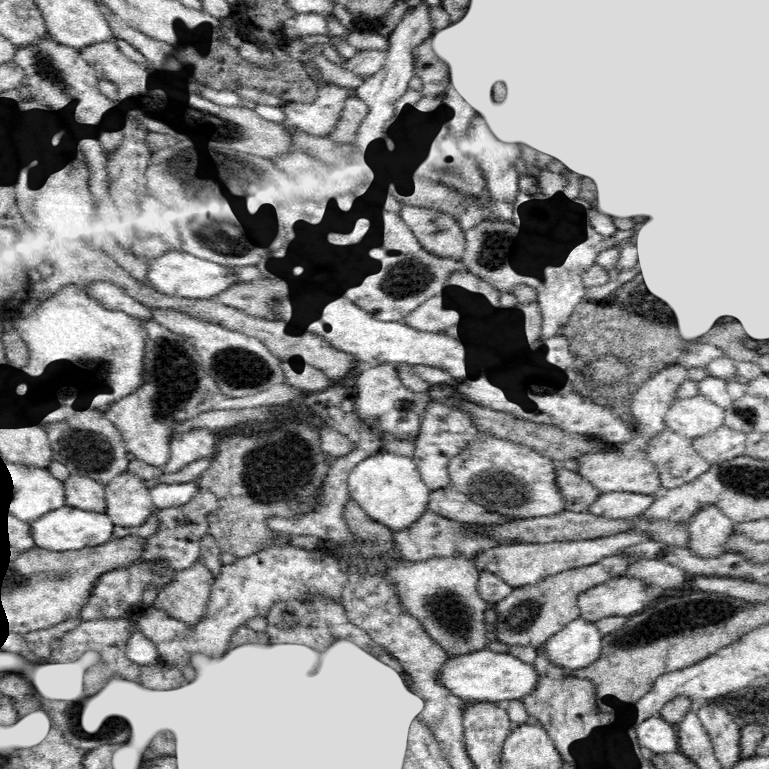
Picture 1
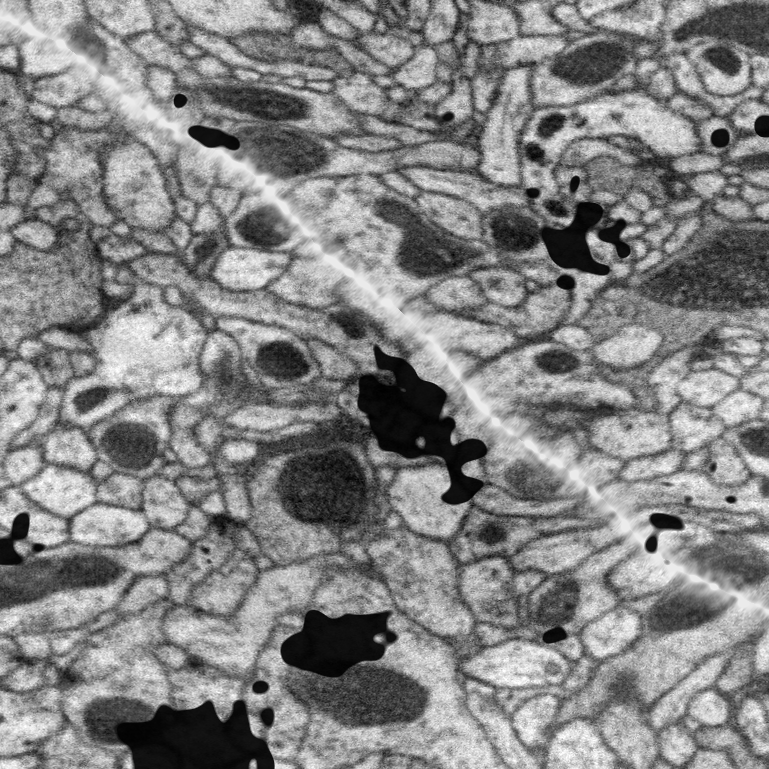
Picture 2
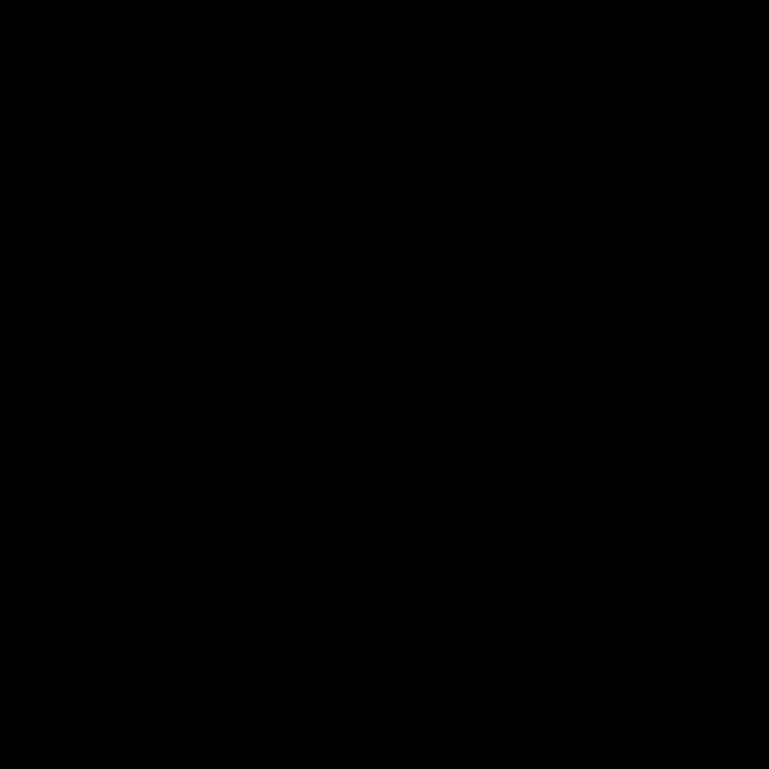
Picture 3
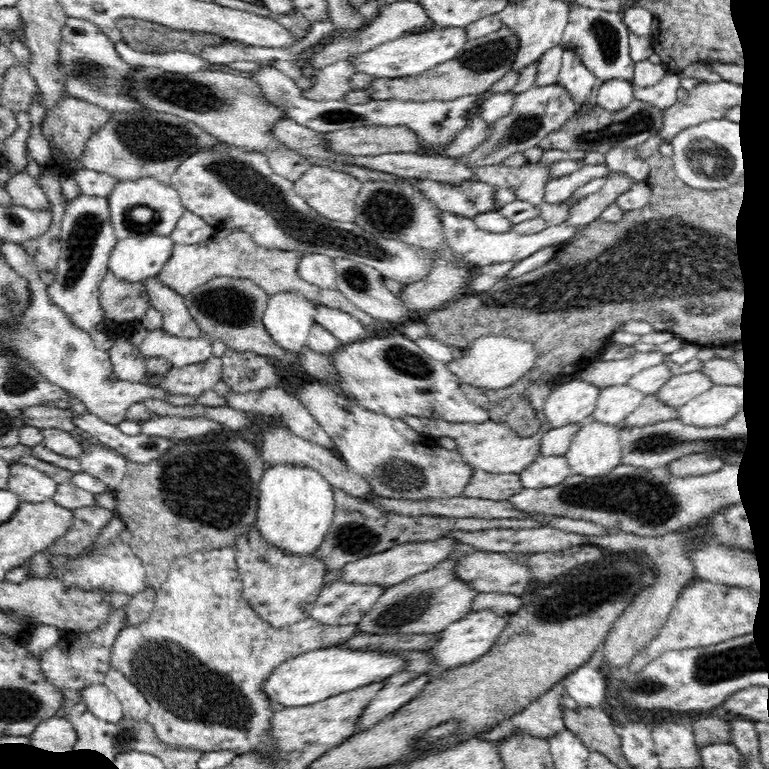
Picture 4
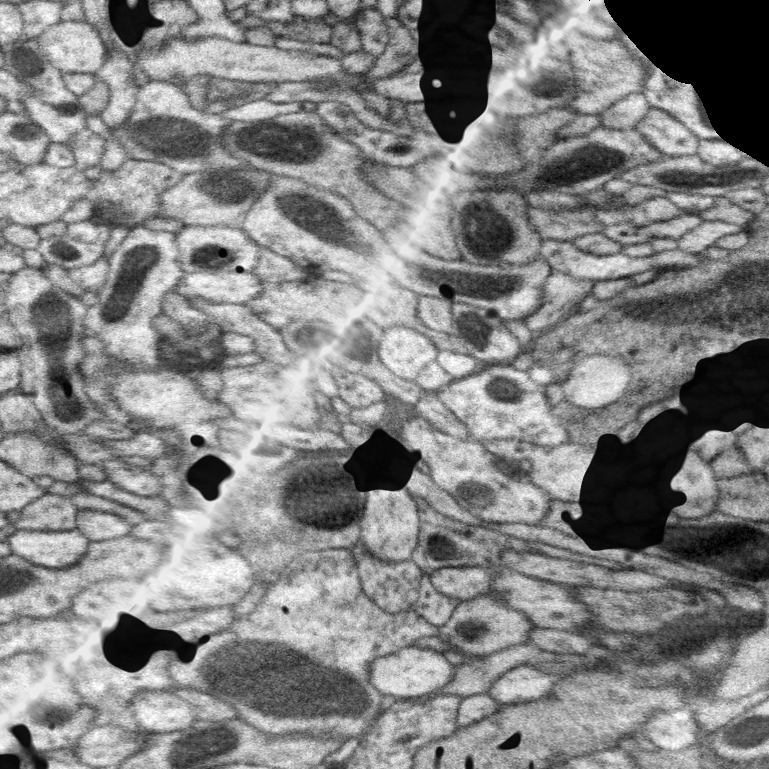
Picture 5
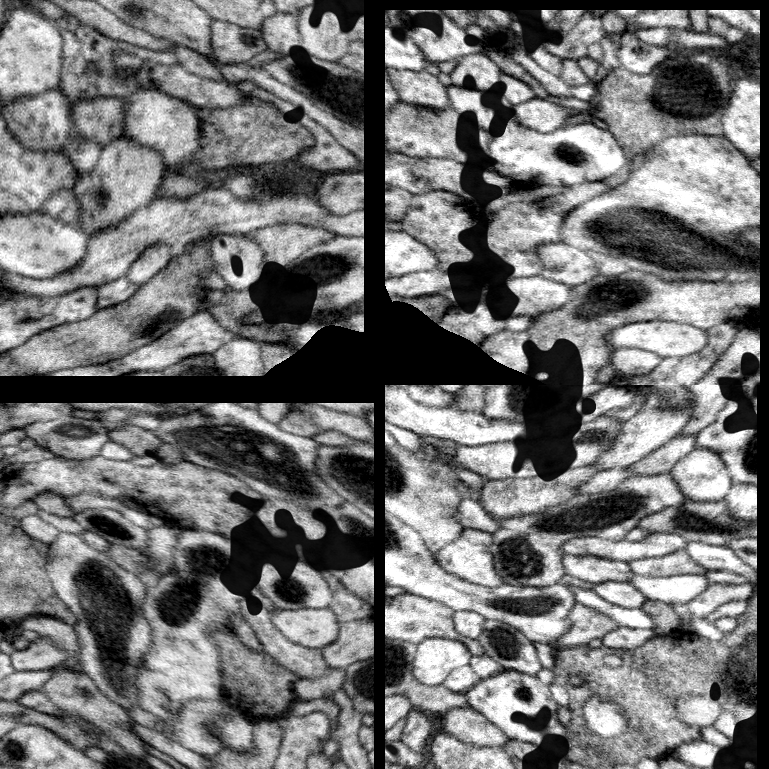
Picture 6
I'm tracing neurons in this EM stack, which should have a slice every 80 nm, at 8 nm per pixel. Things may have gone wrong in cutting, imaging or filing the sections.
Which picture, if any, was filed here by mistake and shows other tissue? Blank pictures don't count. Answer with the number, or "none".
none

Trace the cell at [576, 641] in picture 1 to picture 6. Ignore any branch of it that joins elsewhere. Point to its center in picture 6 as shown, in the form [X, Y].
[152, 261]

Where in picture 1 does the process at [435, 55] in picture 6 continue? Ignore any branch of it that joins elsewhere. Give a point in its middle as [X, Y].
[18, 440]

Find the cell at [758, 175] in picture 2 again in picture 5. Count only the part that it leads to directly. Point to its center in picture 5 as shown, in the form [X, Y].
[725, 210]

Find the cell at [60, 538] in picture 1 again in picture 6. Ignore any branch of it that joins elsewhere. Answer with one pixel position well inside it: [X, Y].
[581, 154]

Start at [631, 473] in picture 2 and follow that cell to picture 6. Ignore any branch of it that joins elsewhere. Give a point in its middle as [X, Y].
[282, 35]

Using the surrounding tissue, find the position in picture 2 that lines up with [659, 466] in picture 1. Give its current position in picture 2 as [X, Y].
[676, 428]

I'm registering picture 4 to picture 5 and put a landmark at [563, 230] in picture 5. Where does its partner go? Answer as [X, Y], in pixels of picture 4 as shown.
[469, 210]

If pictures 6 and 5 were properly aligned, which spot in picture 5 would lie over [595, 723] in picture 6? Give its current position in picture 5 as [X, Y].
[587, 393]

